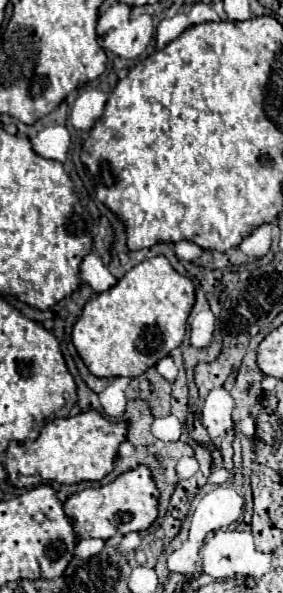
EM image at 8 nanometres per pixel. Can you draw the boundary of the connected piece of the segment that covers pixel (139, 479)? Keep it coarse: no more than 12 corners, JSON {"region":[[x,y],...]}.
{"region":[[146,466],[64,502],[76,538],[124,536],[158,516]]}

